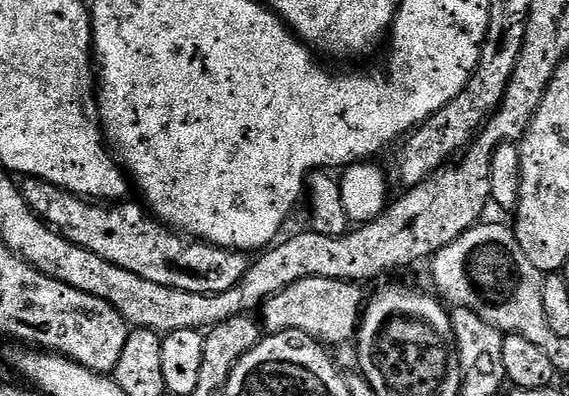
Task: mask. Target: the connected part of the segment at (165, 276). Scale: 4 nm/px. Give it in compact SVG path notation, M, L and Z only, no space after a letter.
M37 177L23 178L18 188L34 216L62 235L62 239L86 251L94 251L94 255L106 259L106 263L122 267L122 271L130 271L142 279L150 279L150 283L190 291L194 295L218 295L230 291L248 270L250 257L247 252L189 239L153 216L143 204L135 205L132 199L123 203L97 203L76 197Z

